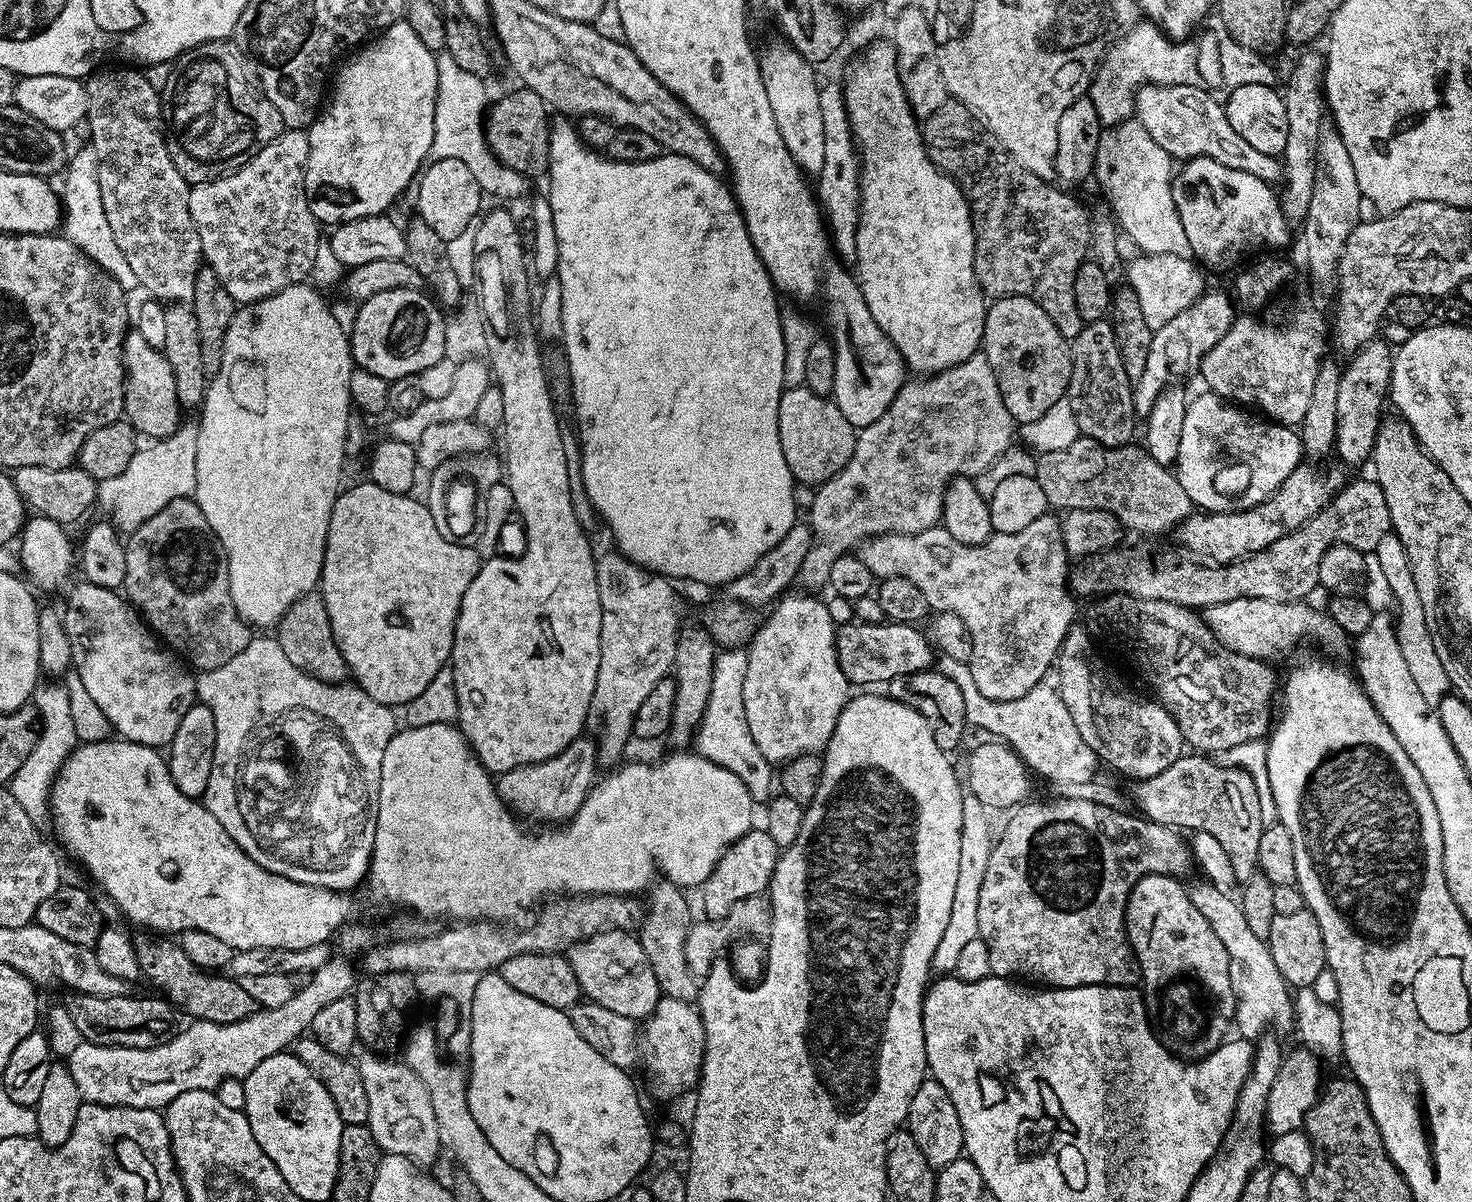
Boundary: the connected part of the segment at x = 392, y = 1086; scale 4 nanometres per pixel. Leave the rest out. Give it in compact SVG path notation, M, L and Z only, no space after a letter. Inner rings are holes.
M364 1052L358 1058L359 1074L365 1083L366 1098L369 1101L367 1114L368 1129L387 1155L407 1156L421 1167L429 1167L442 1152L438 1122L435 1121L434 1106L429 1091L414 1070L402 1060Z

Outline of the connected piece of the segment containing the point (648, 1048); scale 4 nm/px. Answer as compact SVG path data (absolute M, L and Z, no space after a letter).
M664 996L642 1024L642 1064L648 1067L648 1084L660 1100L672 1100L697 1087L704 1061L704 1027L699 1011L689 1001Z

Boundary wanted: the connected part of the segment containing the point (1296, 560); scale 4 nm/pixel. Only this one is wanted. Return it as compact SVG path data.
M1375 478L1356 480L1353 484L1352 481L1345 483L1328 501L1328 505L1321 512L1315 512L1298 530L1278 538L1278 542L1270 542L1270 546L1243 556L1240 560L1202 562L1201 557L1180 546L1160 548L1157 552L1152 548L1143 548L1140 544L1134 545L1133 548L1121 546L1108 552L1083 557L1077 563L1080 565L1071 569L1070 588L1077 597L1099 598L1110 592L1124 592L1127 596L1166 600L1193 610L1218 606L1222 602L1234 602L1234 598L1270 598L1274 602L1304 600L1312 591L1317 591L1320 583L1318 566L1322 562L1322 554L1326 554L1335 544L1345 544L1359 552L1372 554L1375 553L1378 542L1391 531L1390 506L1386 506L1386 494L1382 492L1382 486L1378 486Z

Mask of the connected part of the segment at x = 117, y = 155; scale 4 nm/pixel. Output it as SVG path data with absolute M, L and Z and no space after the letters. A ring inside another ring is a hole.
M112 66L109 72L97 70L87 77L88 114L86 129L92 135L90 145L100 160L102 204L114 240L134 270L139 287L148 291L149 297L161 302L188 302L194 294L194 282L202 266L202 242L190 218L189 185L178 174L168 152L166 125L162 115L162 96L143 76L143 71L132 66Z

